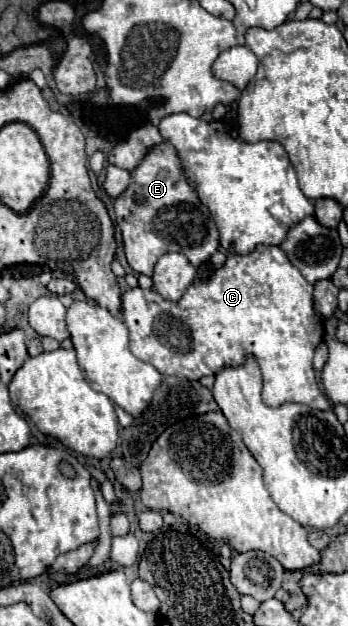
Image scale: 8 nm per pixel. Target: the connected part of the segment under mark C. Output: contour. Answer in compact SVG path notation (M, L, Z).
M257 245L245 255L227 253L225 265L215 269L207 281L195 281L179 301L167 301L153 289L141 287L127 289L121 301L131 353L141 361L151 363L159 373L195 381L205 375L215 375L221 367L235 367L247 357L253 357L263 373L263 401L269 407L301 403L319 411L331 409L331 401L323 393L313 369L315 347L325 335L323 319L313 305L313 285L303 279L299 269L287 261L287 255L279 247Z

